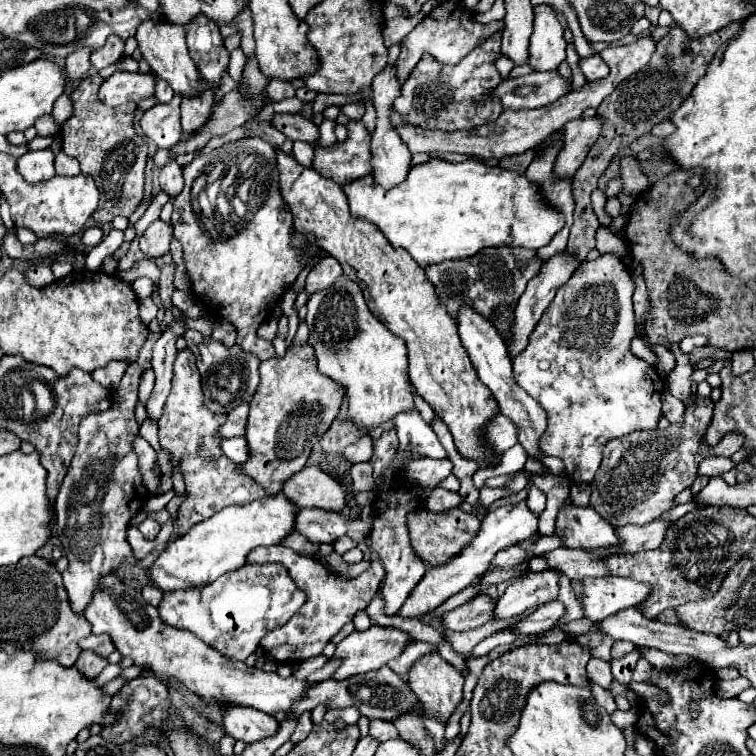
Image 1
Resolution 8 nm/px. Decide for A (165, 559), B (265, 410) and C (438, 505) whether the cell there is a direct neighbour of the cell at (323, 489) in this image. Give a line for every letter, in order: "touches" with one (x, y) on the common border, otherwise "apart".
A: touches (290, 500)
B: touches (291, 476)
C: apart

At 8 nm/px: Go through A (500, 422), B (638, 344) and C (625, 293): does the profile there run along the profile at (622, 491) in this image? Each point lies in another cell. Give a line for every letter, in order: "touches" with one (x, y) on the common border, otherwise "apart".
A: apart
B: apart
C: touches (613, 439)

